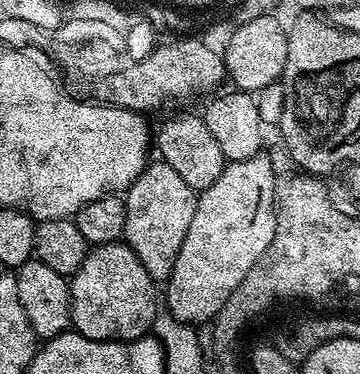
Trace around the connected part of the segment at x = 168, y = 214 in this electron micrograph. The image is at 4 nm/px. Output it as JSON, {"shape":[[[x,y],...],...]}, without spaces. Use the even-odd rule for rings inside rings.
{"shape":[[[162,160],[148,161],[137,180],[125,191],[127,207],[122,241],[137,256],[137,260],[141,260],[141,268],[149,272],[152,282],[156,284],[166,283],[173,272],[173,264],[177,264],[177,252],[181,252],[181,244],[185,244],[185,235],[189,232],[189,223],[193,221],[196,197],[197,191],[189,188],[176,170],[169,168],[169,164]]]}

